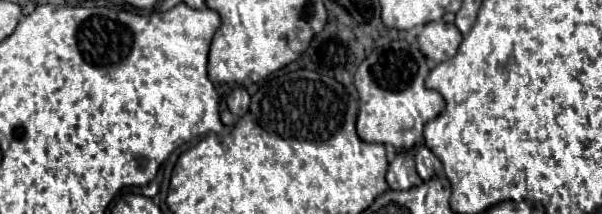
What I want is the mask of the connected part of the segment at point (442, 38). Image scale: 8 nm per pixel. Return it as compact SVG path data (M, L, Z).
M442 20L426 24L422 28L422 32L418 34L420 52L436 64L452 58L460 46L460 42L462 42L460 30L454 24L446 24Z

